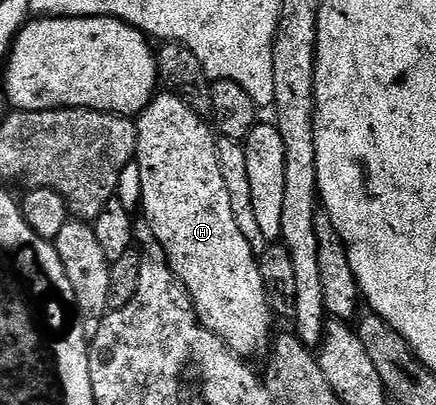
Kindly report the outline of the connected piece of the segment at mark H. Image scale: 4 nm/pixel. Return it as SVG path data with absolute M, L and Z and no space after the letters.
M171 93L157 94L135 120L134 163L137 168L140 166L140 203L144 206L142 219L162 245L170 269L190 293L200 324L215 333L234 354L249 357L255 351L264 353L269 350L274 338L274 316L266 297L257 252L250 241L246 241L242 229L238 229L238 221L230 205L230 192L226 189L226 181L222 181L222 169L216 156L217 136L213 128L204 123L207 122Z

